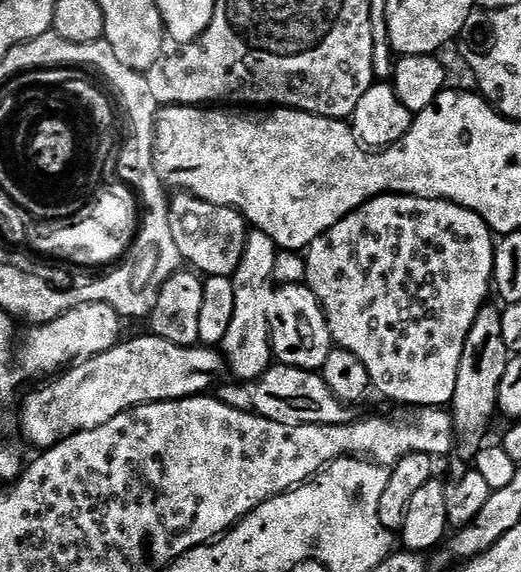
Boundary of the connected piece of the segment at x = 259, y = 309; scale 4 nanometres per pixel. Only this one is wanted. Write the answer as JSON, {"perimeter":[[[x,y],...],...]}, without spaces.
{"perimeter":[[[252,229],[247,235],[241,264],[237,264],[237,272],[231,278],[233,320],[229,324],[229,332],[225,332],[221,353],[227,363],[230,377],[240,382],[254,382],[273,365],[271,333],[269,332],[269,304],[279,253],[281,253],[279,247],[273,240],[269,240],[269,236],[265,236],[265,232]]]}

